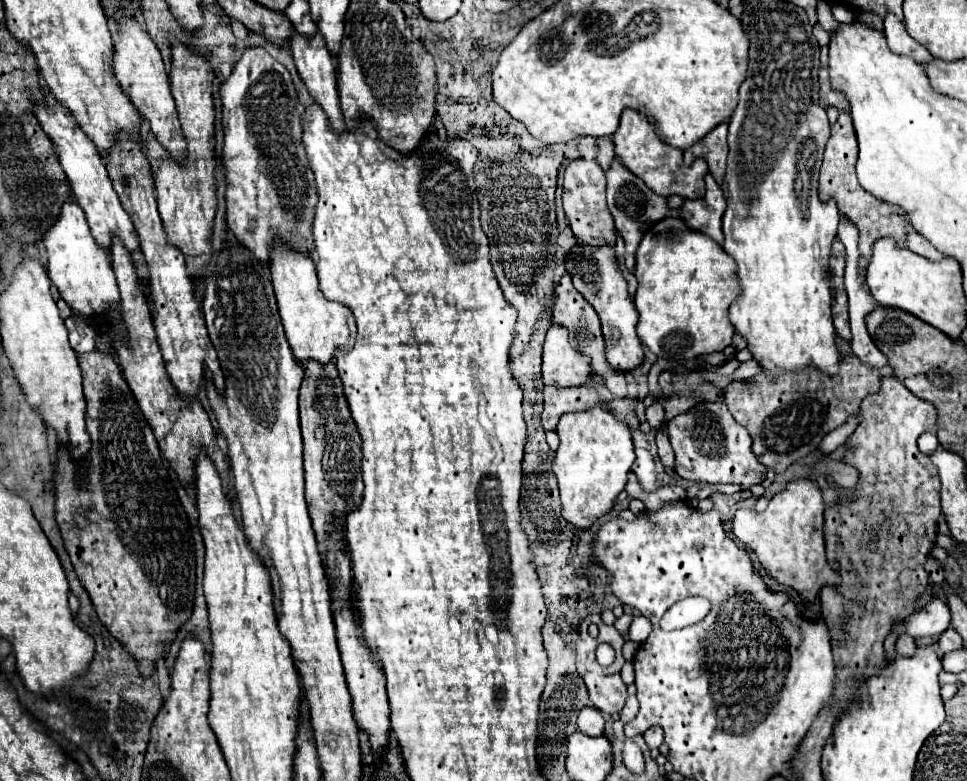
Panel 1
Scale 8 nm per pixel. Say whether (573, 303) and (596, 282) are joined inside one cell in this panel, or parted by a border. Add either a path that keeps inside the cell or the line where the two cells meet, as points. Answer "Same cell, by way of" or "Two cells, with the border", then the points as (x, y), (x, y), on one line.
Two cells, with the border (567, 272), (570, 274), (575, 290), (582, 294), (582, 297), (596, 310), (606, 342), (606, 359), (614, 369), (619, 369)

